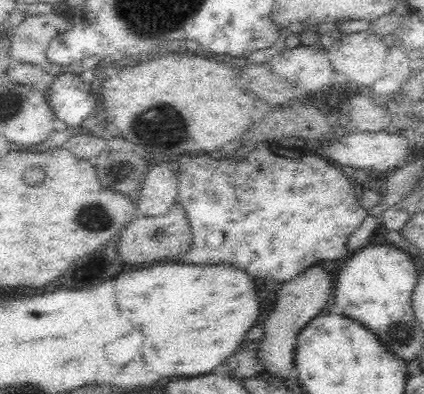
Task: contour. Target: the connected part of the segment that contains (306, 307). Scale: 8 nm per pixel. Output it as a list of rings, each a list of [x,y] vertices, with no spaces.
[[[317,263],[309,266],[296,278],[282,283],[283,287],[277,291],[275,302],[261,327],[263,335],[257,341],[257,358],[263,367],[263,374],[270,373],[277,378],[289,378],[297,375],[293,365],[297,334],[313,317],[317,317],[327,305],[330,305],[333,277],[329,269],[325,270]]]

